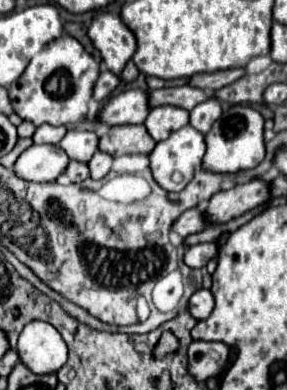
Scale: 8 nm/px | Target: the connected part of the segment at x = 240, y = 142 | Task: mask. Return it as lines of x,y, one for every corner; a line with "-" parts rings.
230,106
228,112
222,114
222,118
212,126
212,130
206,134
206,154
204,154
204,168
210,168
210,172
220,174
236,174
240,170
256,168
264,160
264,118
260,112
256,112
250,106

